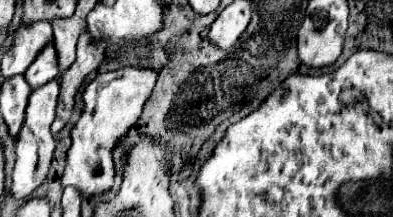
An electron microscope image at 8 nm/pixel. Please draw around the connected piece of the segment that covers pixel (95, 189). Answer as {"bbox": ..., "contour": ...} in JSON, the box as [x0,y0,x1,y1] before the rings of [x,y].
{"bbox":[63,66,157,198],"contour":[[[125,66],[119,70],[111,70],[111,72],[103,72],[99,74],[83,92],[83,112],[81,118],[77,120],[75,128],[71,130],[71,138],[73,144],[67,150],[67,164],[65,164],[65,172],[63,172],[63,186],[75,186],[81,190],[83,198],[89,196],[101,196],[105,194],[111,186],[113,186],[113,176],[115,176],[115,164],[113,164],[113,148],[119,144],[119,140],[127,134],[127,130],[131,126],[137,124],[143,104],[147,102],[147,98],[151,96],[151,90],[157,82],[157,68],[141,68],[141,66]]]}

